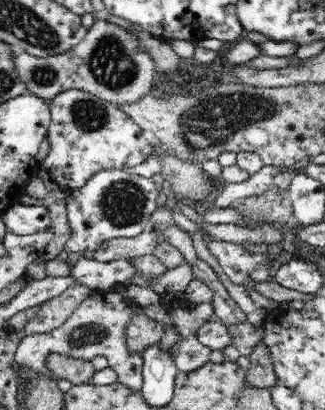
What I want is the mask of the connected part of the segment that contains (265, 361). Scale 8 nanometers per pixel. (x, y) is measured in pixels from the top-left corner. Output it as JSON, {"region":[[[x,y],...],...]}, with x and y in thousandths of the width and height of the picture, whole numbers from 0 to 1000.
{"region":[[[800,832],[766,866],[769,898],[757,902],[757,934],[788,946],[828,949],[862,937],[818,837]]]}

